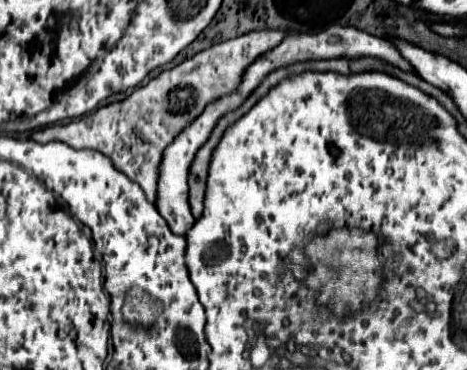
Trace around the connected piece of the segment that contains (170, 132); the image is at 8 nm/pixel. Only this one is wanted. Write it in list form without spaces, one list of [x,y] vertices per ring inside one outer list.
[[[261,30],[215,44],[169,70],[161,70],[145,86],[137,88],[129,98],[101,106],[99,110],[83,116],[77,122],[35,130],[31,134],[31,140],[41,144],[59,140],[73,148],[93,148],[105,154],[107,158],[111,158],[113,166],[127,178],[137,182],[149,202],[155,204],[157,166],[165,146],[177,136],[177,130],[181,130],[185,122],[191,122],[195,114],[201,114],[205,102],[211,102],[213,98],[221,98],[221,94],[229,94],[229,90],[235,90],[237,74],[241,74],[241,70],[245,70],[245,66],[249,66],[253,58],[259,58],[261,54],[277,46],[283,36],[285,32],[279,30]]]

